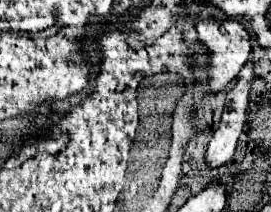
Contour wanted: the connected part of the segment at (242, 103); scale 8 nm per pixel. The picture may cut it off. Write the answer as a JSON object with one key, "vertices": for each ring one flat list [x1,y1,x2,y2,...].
{"vertices":[[252,61,244,65,244,69,238,75,236,85,228,91,224,101,222,119,214,129,214,135,208,143,208,149,204,153,204,161,210,169,218,169,232,161,234,149,238,143,240,133,246,125,246,109,248,109,248,93,252,85]]}

